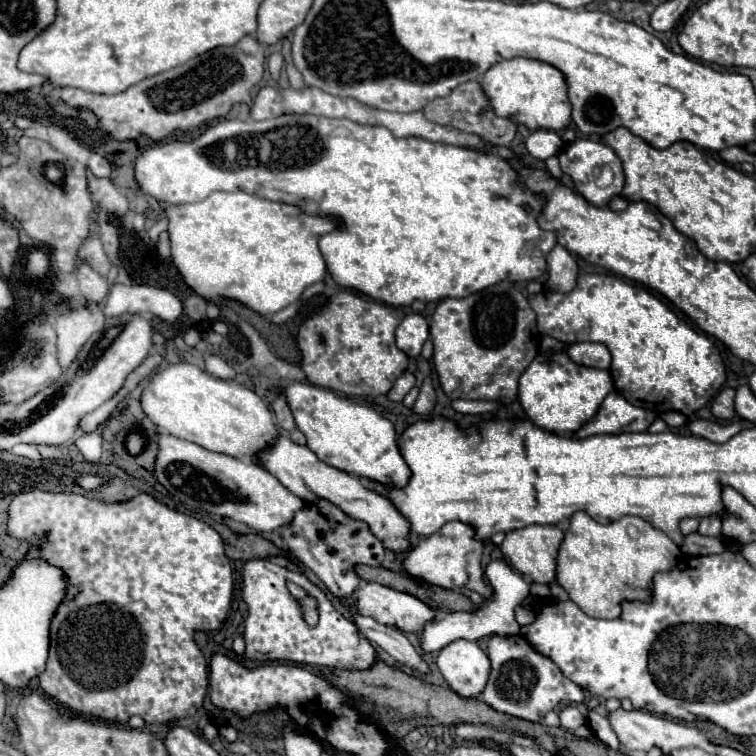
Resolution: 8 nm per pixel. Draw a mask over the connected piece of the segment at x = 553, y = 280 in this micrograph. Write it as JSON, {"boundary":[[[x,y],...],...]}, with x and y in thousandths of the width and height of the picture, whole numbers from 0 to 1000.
{"boundary":[[[735,324],[725,335],[722,348],[725,348],[725,361],[728,361],[722,380],[735,382],[741,388],[751,388],[751,385],[757,385],[762,380],[765,351],[743,324]]]}

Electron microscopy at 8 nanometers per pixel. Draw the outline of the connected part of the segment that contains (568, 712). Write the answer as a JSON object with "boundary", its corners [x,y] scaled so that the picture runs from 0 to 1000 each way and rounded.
{"boundary":[[[749,933],[749,935],[743,935],[738,946],[741,946],[741,956],[743,956],[749,964],[754,964],[754,967],[765,964],[765,962],[775,954],[772,946],[770,946],[759,933]]]}

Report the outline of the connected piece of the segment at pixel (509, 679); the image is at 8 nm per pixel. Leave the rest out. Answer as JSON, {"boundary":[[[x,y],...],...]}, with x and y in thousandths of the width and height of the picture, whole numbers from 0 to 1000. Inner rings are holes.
{"boundary":[[[651,840],[646,848],[646,869],[651,877],[648,898],[638,914],[638,925],[661,943],[688,948],[696,954],[717,954],[717,946],[735,938],[741,930],[770,930],[772,911],[757,903],[733,874],[714,866],[693,840]]]}

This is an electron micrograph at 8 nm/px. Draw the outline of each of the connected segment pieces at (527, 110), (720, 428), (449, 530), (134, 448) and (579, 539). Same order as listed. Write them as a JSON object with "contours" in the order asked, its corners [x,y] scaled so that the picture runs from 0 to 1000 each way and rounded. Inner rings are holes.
{"contours":[[[[667,78],[651,86],[640,102],[635,104],[635,115],[646,128],[653,149],[659,155],[677,157],[683,163],[696,165],[698,171],[746,171],[754,163],[754,134],[751,134],[751,115],[746,99],[717,81],[709,78]]],[[[918,554],[918,557],[910,557],[907,565],[910,565],[910,570],[918,573],[918,575],[934,578],[934,581],[939,581],[939,583],[944,583],[944,586],[960,586],[966,578],[971,578],[971,575],[979,573],[981,567],[995,565],[995,560],[989,560],[989,557],[974,557],[974,560],[952,562],[952,560],[947,560],[947,557]]],[[[595,689],[590,692],[579,705],[574,705],[566,713],[558,713],[550,724],[542,724],[534,731],[532,750],[542,763],[550,763],[566,774],[577,774],[585,779],[601,779],[601,776],[616,776],[630,784],[635,784],[640,792],[651,790],[651,776],[640,769],[640,755],[635,750],[638,739],[638,716],[627,713],[627,700],[608,692]]],[[[175,573],[175,575],[169,578],[169,583],[167,583],[167,591],[169,591],[169,597],[172,597],[175,602],[183,602],[183,599],[188,597],[188,591],[190,591],[190,578],[188,578],[185,573]]],[[[762,676],[735,737],[735,769],[754,792],[780,816],[815,819],[825,792],[860,795],[862,761],[894,747],[899,724],[847,684],[828,681],[804,694],[788,692],[778,679]]]]}

